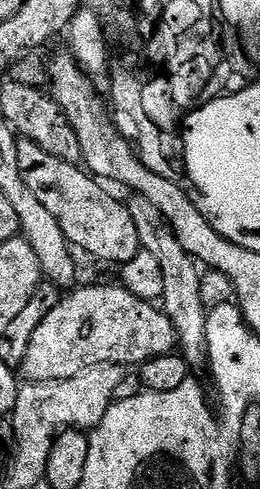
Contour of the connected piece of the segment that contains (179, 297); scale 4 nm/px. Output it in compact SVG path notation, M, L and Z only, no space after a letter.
M133 210L131 212L132 220L139 235L141 248L160 264L160 276L162 277L160 299L162 300L162 310L165 315L170 317L170 321L176 330L179 354L184 356L189 368L203 368L208 353L208 342L206 341L208 311L200 297L201 272L196 272L198 270L197 264L191 255L187 255L180 248L174 236L165 230L147 210L144 211Z

